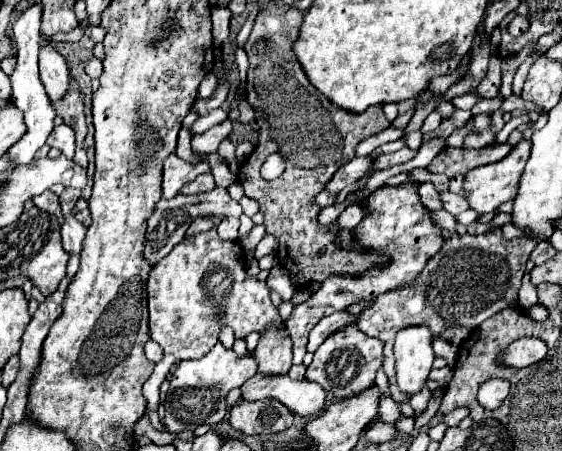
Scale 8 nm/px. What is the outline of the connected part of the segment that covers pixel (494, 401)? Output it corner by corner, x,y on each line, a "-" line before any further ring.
490,379
478,389
478,403
486,405
486,409
498,409
504,397
510,391
510,383
506,379

